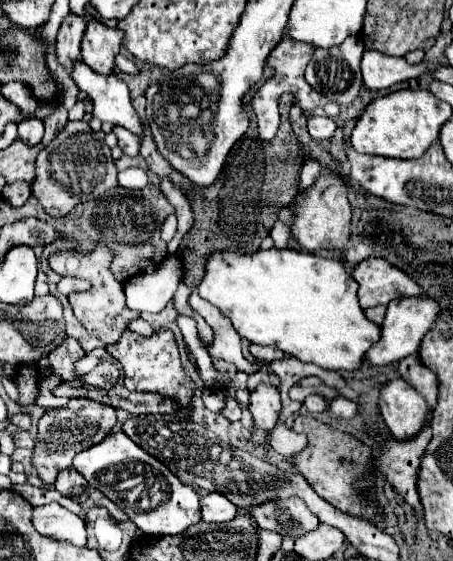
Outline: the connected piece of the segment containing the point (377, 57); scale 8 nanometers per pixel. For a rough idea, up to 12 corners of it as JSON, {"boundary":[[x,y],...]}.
{"boundary":[[371,50],[363,54],[363,84],[385,90],[419,78],[425,62],[409,64]]}

